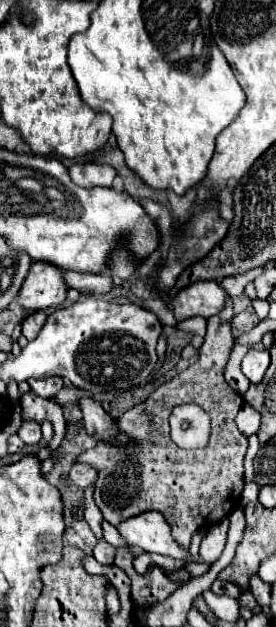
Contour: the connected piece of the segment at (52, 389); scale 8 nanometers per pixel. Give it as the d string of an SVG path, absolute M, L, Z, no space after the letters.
M43 378L29 382L31 392L41 398L53 398L63 388L63 378Z

